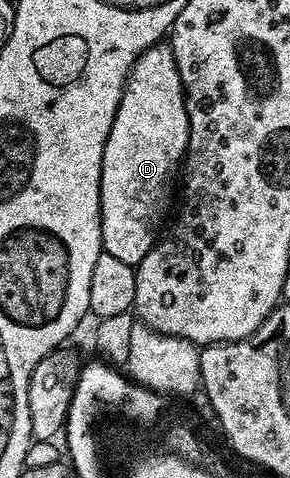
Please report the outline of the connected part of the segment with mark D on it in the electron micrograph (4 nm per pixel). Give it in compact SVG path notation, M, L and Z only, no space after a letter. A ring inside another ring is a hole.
M160 41L132 65L113 117L113 129L105 141L99 186L104 251L132 265L149 253L168 218L167 206L173 203L171 186L176 186L188 141L189 117L181 73L170 46Z

